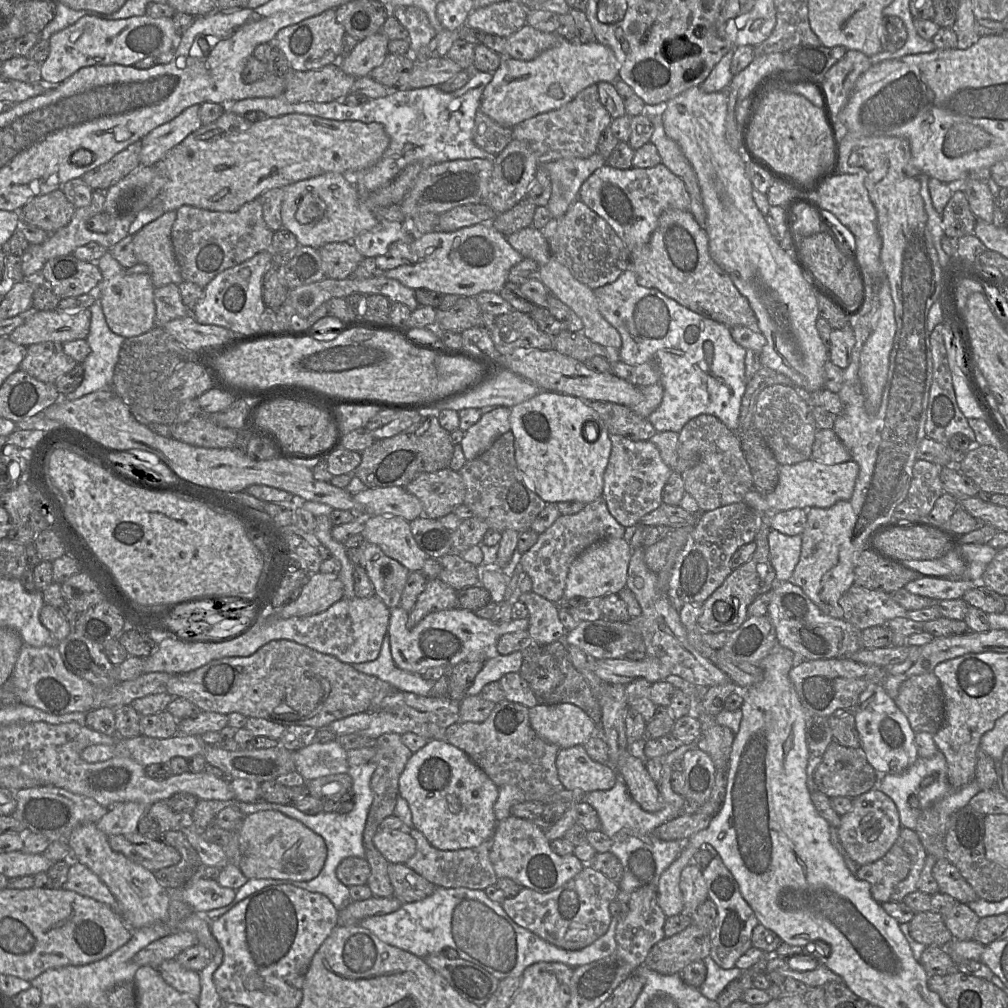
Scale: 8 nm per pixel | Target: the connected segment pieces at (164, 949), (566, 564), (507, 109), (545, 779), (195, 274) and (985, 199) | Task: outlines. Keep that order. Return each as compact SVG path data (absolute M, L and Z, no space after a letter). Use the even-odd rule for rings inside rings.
M175 931L167 936L152 941L137 954L132 961L140 966L158 967L166 960L175 959L182 951L197 944L194 934Z
M603 496L598 497L576 514L560 515L555 522L544 532L539 534L537 542L522 554L519 564L523 571L532 580L532 591L536 594L557 604L562 602L566 586L566 579L573 561L591 544L604 538L623 538L625 527L622 526L609 512L606 500Z
M561 41L529 61L503 57L482 93L479 109L499 125L513 128L538 114L561 108L590 85L614 83L618 77L619 64L610 48L597 41Z
M503 700L497 703L483 722L457 722L444 730L444 739L462 750L497 786L513 785L525 793L526 801L548 804L549 796L564 789L558 777L556 757L561 748L539 737L530 725L529 708Z
M255 199L237 211L222 212L183 205L176 210L171 239L184 281L205 288L222 271L239 265L262 251L270 251L274 232L263 219L260 201Z
M969 179L947 183L952 191L964 191L971 211L978 220L993 222L995 209L994 196L986 182L979 179Z

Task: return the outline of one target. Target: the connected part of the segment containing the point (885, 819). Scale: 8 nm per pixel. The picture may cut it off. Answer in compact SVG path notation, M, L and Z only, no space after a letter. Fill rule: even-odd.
M877 787L853 798L851 809L841 816L839 840L849 857L860 867L882 858L896 843L902 825L893 800Z

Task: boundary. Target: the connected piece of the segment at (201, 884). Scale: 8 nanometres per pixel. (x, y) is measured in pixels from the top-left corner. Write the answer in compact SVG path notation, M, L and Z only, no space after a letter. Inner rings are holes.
M195 874L180 890L181 900L196 913L224 907L235 895L236 890L222 887L201 874Z

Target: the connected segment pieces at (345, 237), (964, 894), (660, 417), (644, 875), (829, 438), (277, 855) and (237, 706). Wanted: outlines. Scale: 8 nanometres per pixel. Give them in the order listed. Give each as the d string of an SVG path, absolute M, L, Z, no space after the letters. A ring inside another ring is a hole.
M327 172L313 178L295 182L284 187L283 189L284 199L281 207L282 227L295 235L300 246L309 246L319 249L328 243L348 242L361 232L371 230L379 224L379 221L374 216L372 211L361 201L356 187L350 181L348 181L345 175L342 173ZM318 200L322 201L325 205L323 215L309 223L300 222L297 219L298 210L303 210L314 201L318 203Z
M946 858L937 861L932 874L939 892L950 895L959 903L969 904L978 899L973 888Z
M630 263L616 281L593 291L600 313L621 335L619 359L629 365L639 365L647 361L659 363L660 383L664 388L664 395L659 407L648 417L656 432L680 433L689 420L702 414L713 415L728 429L737 430L742 397L747 384L746 349L734 341L729 327L680 305L658 289L639 285Z
M619 775L611 789L586 793L581 801L587 802L596 810L601 821L600 830L612 840L609 852L620 860L623 867L623 875L618 883L619 890L632 893L642 886L657 888L661 874L680 854L685 841L661 840L654 836L653 831L682 814L681 811L663 802L656 812L643 810L631 797Z
M818 429L811 459L824 465L835 465L850 461L852 457L833 429Z
M277 810L245 815L237 832L241 851L239 868L248 879L309 881L319 875L327 858L322 836Z
M287 639L273 640L248 657L226 657L212 660L193 671L173 675L165 691L174 697L185 698L201 711L229 715L240 713L247 718L263 718L284 726L327 728L332 722L362 712L379 711L380 702L397 691L391 684L376 676L362 673L353 665L341 662L332 655L318 652L306 645Z

